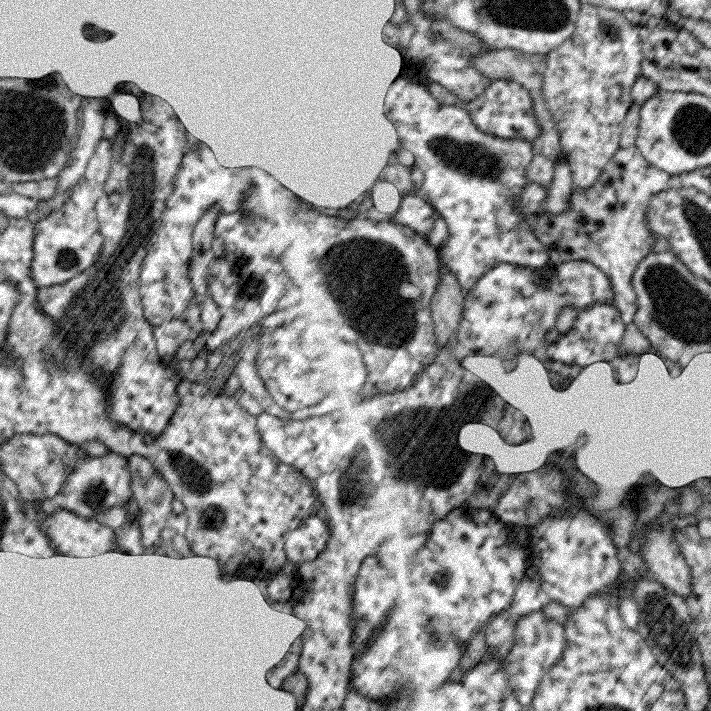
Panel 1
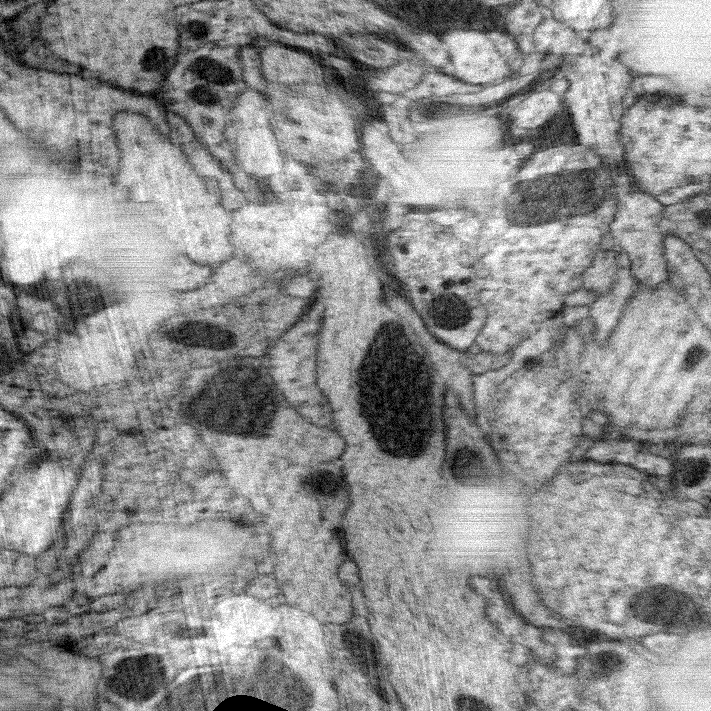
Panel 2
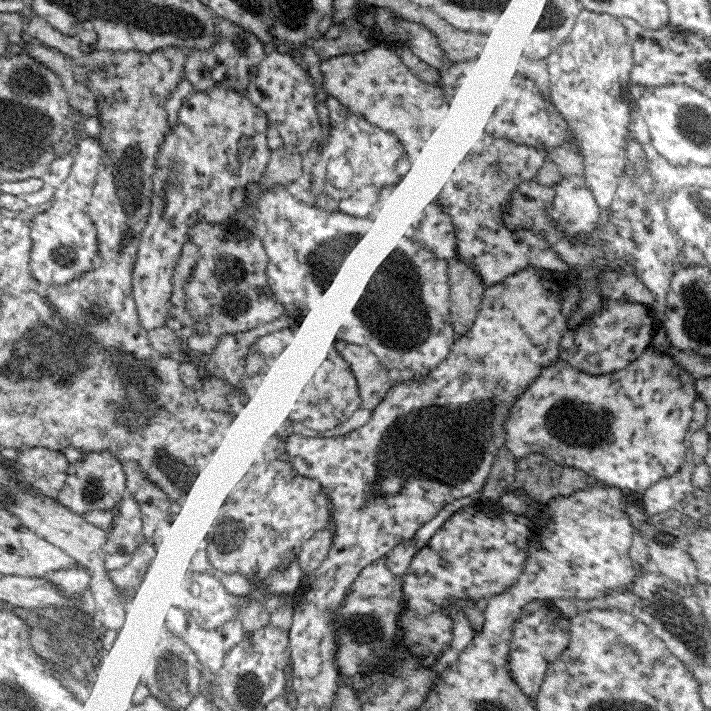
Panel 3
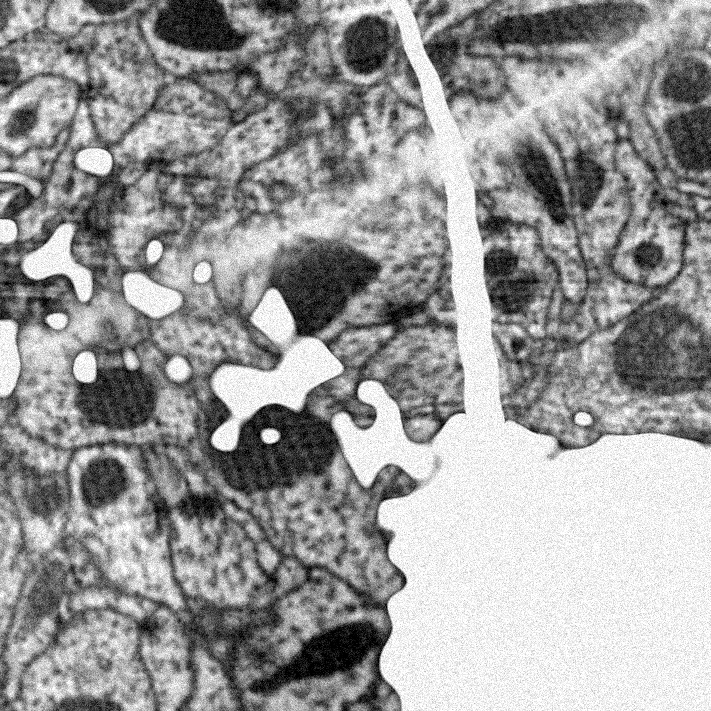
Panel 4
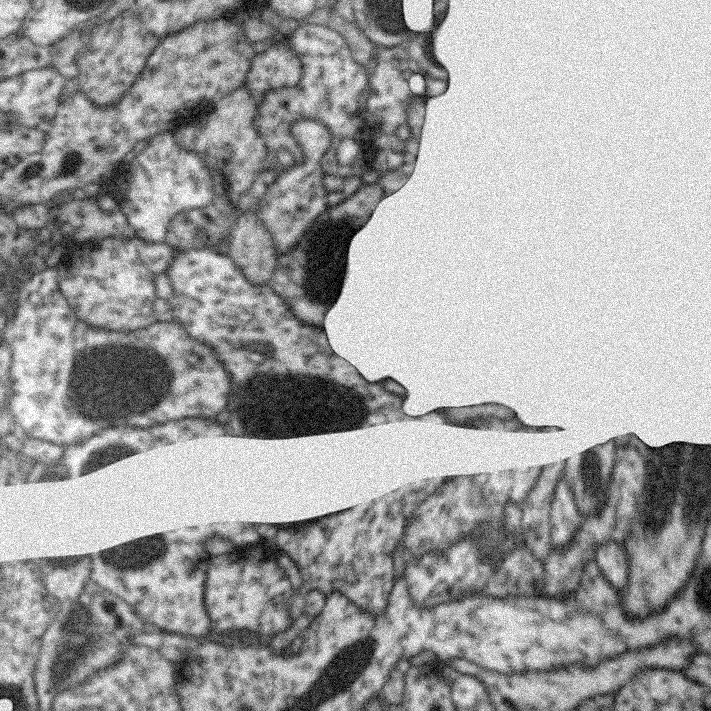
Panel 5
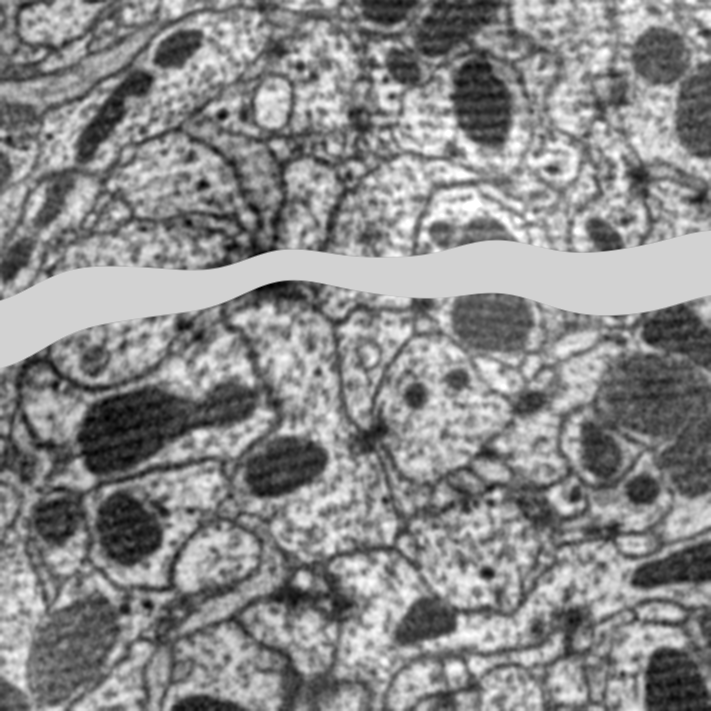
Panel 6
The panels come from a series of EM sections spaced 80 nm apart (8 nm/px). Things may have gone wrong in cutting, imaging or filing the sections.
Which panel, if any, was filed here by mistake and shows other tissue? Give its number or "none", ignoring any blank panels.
2

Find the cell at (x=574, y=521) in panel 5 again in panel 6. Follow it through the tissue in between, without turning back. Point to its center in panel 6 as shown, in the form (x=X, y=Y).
(x=565, y=498)

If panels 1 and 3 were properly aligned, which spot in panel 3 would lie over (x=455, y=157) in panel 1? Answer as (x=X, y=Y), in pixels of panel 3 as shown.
(x=470, y=160)

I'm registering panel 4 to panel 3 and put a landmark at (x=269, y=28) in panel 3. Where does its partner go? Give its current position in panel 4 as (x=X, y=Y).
(x=389, y=60)

